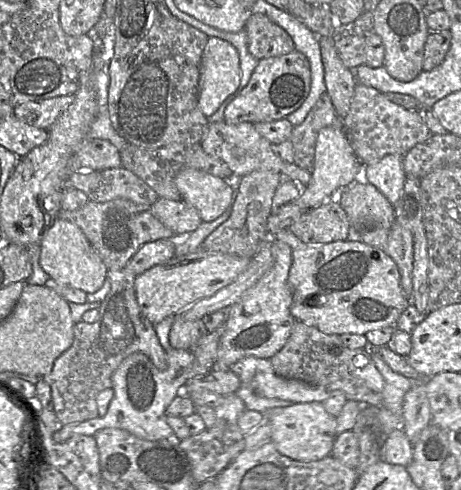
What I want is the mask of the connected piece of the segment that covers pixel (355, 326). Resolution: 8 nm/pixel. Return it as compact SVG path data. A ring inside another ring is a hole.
M287 228L271 234L270 239L288 244L292 251L288 283L292 293L290 312L296 321L313 326L325 334L365 335L371 330L394 326L400 314L410 304L400 284L397 264L380 248L348 240L306 244Z

